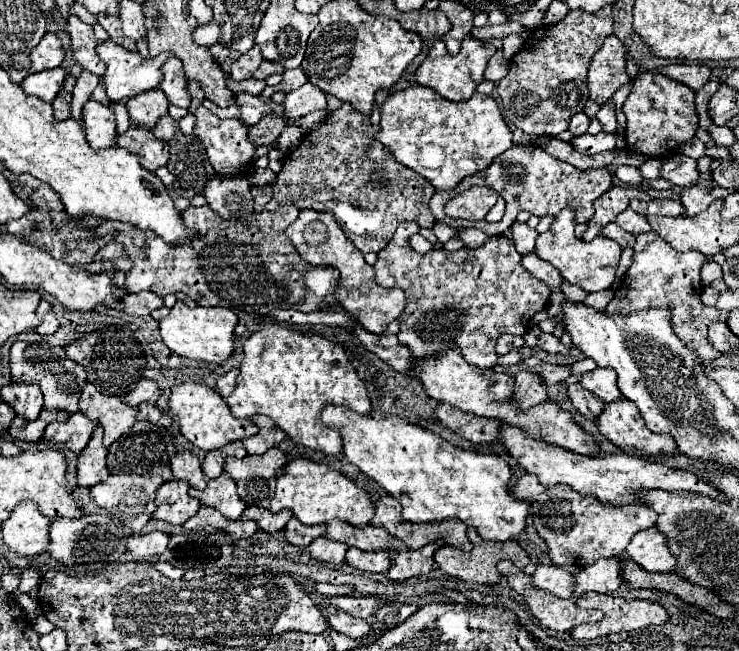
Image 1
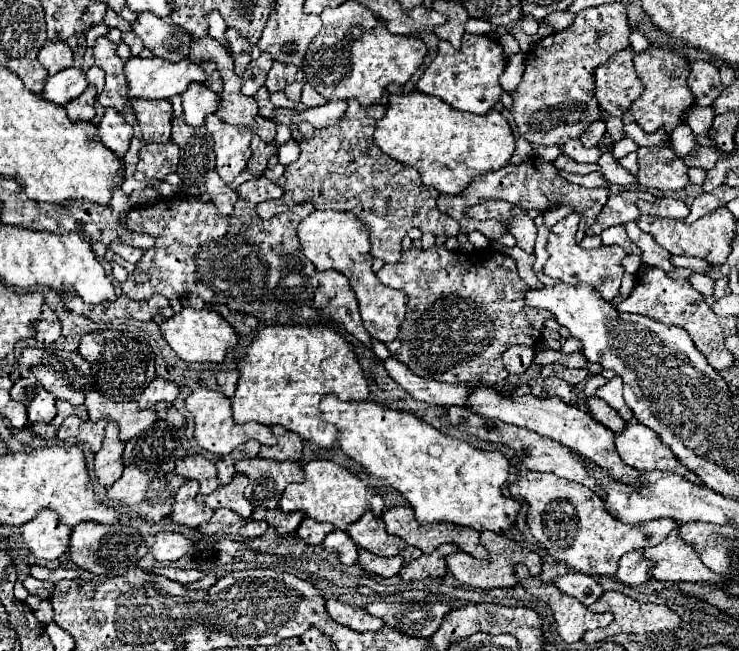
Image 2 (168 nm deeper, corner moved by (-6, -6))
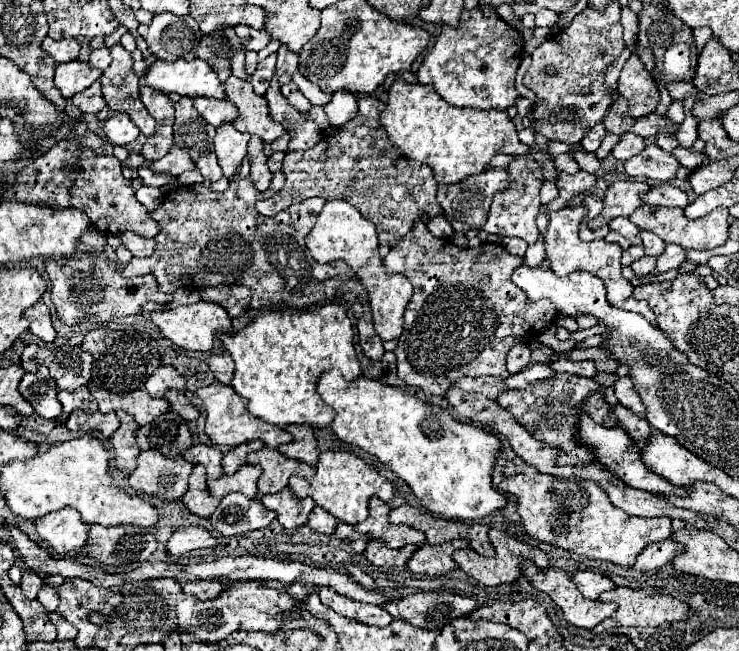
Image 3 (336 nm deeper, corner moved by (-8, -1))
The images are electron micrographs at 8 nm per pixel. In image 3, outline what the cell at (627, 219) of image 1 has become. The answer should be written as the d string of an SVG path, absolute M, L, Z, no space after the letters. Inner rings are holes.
M640 230L640 238L642 238L642 244L644 244L646 256L660 256L664 252L666 242L662 242L656 234L646 232L646 230Z

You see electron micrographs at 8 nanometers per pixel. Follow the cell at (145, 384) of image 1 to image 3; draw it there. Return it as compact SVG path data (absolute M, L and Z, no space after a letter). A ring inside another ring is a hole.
M160 364L154 374L146 380L146 390L150 396L154 398L162 398L166 390L184 390L186 388L186 380L172 368L172 366L164 366Z

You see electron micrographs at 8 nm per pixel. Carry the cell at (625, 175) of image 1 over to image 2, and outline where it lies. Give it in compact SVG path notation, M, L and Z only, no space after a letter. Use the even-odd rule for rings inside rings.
M558 171L560 177L564 177L570 183L582 185L582 187L606 187L606 181L602 179L600 173L588 173L588 175L574 175L568 171Z

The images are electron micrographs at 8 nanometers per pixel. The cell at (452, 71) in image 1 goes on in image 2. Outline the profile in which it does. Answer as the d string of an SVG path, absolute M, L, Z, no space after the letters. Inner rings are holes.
M466 35L462 47L456 51L448 41L440 41L438 55L428 65L424 75L418 79L416 87L418 91L426 95L436 95L442 101L446 101L450 107L458 111L468 111L474 115L486 115L502 97L504 89L500 87L498 79L506 69L506 57L502 45L490 37L478 37L478 35Z

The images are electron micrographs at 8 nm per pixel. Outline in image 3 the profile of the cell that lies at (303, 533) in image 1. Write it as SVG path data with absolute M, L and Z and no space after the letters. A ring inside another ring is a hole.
M314 506L314 510L308 516L308 526L320 534L332 534L336 524L338 524L338 520L320 506Z

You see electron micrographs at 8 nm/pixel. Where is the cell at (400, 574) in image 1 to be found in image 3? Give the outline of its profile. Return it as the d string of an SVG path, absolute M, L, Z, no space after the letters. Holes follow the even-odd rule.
M450 540L438 546L430 546L430 544L422 544L422 548L418 548L412 558L408 560L408 570L412 572L420 572L420 574L428 574L428 576L440 576L446 574L450 570L456 568L456 562L452 558L452 552L458 548L466 548L468 544L462 544L462 540Z

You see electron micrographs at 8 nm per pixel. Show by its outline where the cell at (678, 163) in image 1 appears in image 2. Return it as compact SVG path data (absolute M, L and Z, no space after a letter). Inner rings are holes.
M640 147L636 155L640 167L636 183L660 191L678 191L688 185L688 167L670 147Z

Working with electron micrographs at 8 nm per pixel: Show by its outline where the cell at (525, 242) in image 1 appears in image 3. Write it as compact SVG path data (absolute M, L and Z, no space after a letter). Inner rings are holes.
M516 156L506 169L510 174L512 184L506 192L500 192L494 196L488 222L484 224L484 230L496 236L516 236L526 240L528 244L534 244L538 240L538 228L536 228L536 216L540 210L540 198L538 190L544 182L542 168L532 156Z

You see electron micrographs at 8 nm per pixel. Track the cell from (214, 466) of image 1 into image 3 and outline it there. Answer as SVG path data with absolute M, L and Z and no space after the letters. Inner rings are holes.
M252 440L252 442L244 442L244 444L232 448L230 452L226 452L224 462L222 462L224 464L224 474L232 476L242 464L246 464L246 456L254 450L260 450L260 448L264 448L264 444L260 440Z

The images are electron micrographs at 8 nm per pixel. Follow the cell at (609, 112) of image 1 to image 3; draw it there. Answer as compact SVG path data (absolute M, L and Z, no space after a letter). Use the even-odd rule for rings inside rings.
M628 132L628 134L624 134L622 140L612 148L612 154L614 154L614 158L618 158L618 160L630 160L630 158L636 156L638 152L642 152L644 146L646 146L646 144L644 144L644 138Z

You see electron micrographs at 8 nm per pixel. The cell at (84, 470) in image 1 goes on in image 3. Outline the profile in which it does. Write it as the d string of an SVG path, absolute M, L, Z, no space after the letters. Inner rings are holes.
M118 410L116 414L120 420L120 428L110 436L110 446L112 446L112 450L116 450L114 468L128 476L136 466L136 456L140 454L140 450L134 442L134 434L136 434L138 426L130 414L126 414L122 410Z

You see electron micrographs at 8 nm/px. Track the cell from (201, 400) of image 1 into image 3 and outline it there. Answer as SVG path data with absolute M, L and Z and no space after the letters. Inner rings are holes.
M210 384L204 386L196 392L196 396L202 400L202 406L206 410L206 426L204 432L206 436L218 444L218 446L228 446L234 448L242 442L250 442L250 440L262 440L268 448L278 448L284 442L290 442L290 434L284 432L284 428L268 424L264 420L258 420L254 416L250 416L246 412L246 402L230 388L224 384Z

